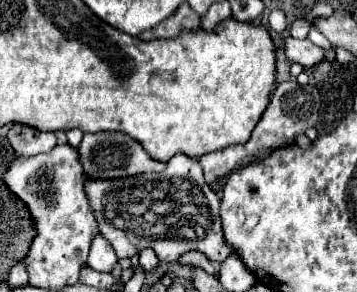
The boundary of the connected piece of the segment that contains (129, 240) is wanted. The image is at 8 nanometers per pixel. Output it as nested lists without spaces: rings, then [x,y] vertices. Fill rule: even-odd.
[[[176,155],[162,173],[144,173],[120,181],[86,181],[86,193],[92,201],[102,237],[106,237],[118,257],[134,257],[150,247],[166,263],[178,261],[188,251],[202,251],[210,261],[220,263],[228,257],[228,245],[220,223],[220,201],[204,181],[198,161]],[[164,203],[166,217],[142,217],[150,205]]]

